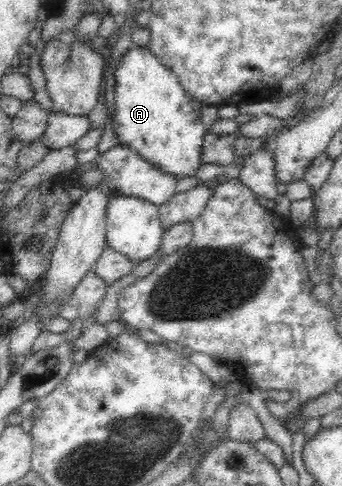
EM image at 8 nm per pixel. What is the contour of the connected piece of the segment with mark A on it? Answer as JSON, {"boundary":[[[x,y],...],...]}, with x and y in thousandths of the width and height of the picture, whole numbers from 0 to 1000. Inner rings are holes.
{"boundary":[[[395,91],[348,113],[336,140],[336,228],[327,237],[339,286],[360,300],[395,309],[442,337],[503,356],[518,364],[567,360],[570,348],[591,337],[585,327],[594,282],[605,265],[588,251],[588,224],[599,216],[564,206],[535,183],[518,154],[447,113],[430,95]]]}

